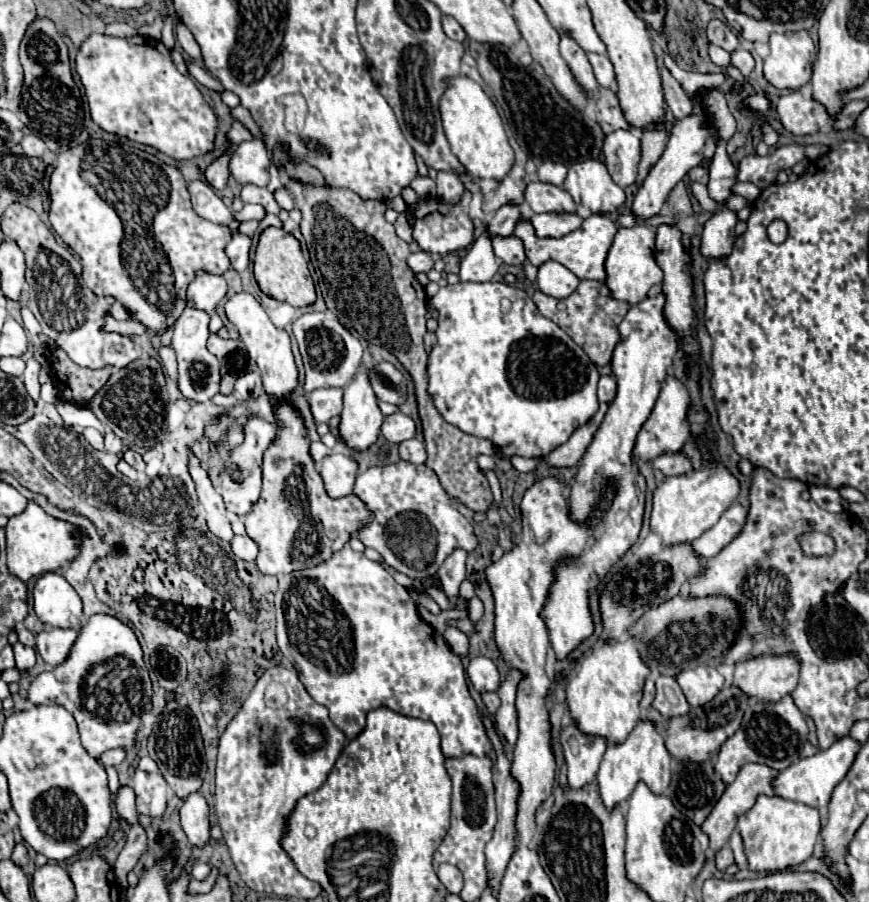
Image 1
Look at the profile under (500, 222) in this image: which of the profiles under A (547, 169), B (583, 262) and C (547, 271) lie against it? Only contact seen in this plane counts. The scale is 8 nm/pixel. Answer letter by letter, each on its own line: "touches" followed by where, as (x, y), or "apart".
A: apart
B: touches (516, 225)
C: apart

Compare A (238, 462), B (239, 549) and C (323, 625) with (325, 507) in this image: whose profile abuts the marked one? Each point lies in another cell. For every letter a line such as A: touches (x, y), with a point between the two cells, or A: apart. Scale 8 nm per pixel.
A: touches (261, 470)
B: touches (256, 546)
C: touches (315, 564)

